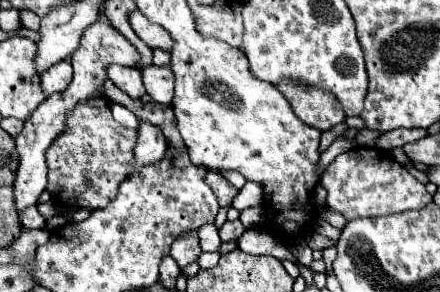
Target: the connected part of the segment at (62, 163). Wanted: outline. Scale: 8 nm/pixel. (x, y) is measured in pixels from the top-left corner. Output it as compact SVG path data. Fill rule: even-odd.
M99 97L79 103L67 117L65 133L47 149L47 191L51 193L53 201L57 205L65 205L69 199L79 199L81 209L105 207L111 199L115 199L119 183L125 181L127 171L131 171L131 159L135 159L135 141L137 131L129 135L127 127L115 123L107 99Z

